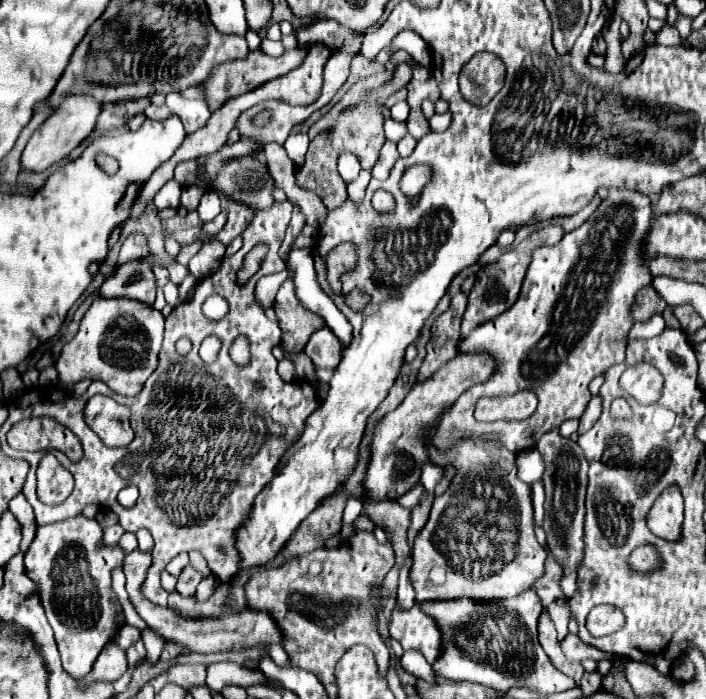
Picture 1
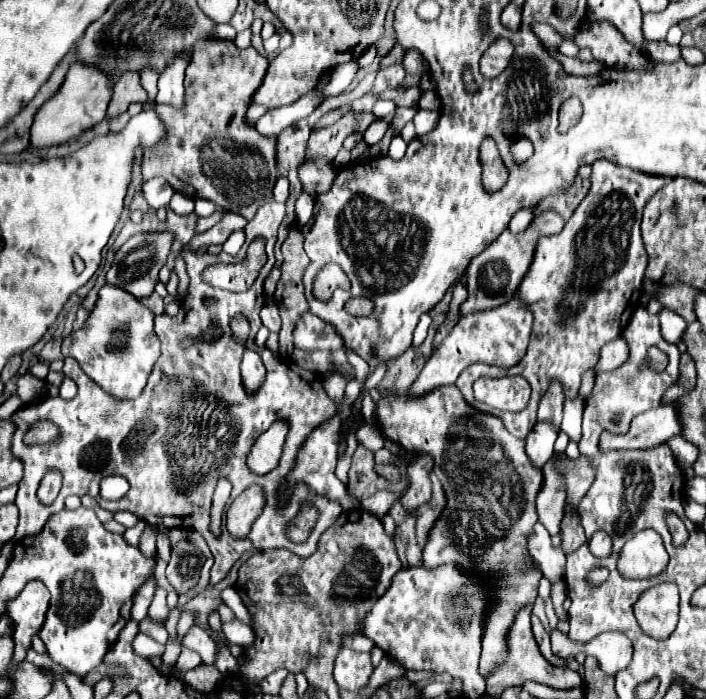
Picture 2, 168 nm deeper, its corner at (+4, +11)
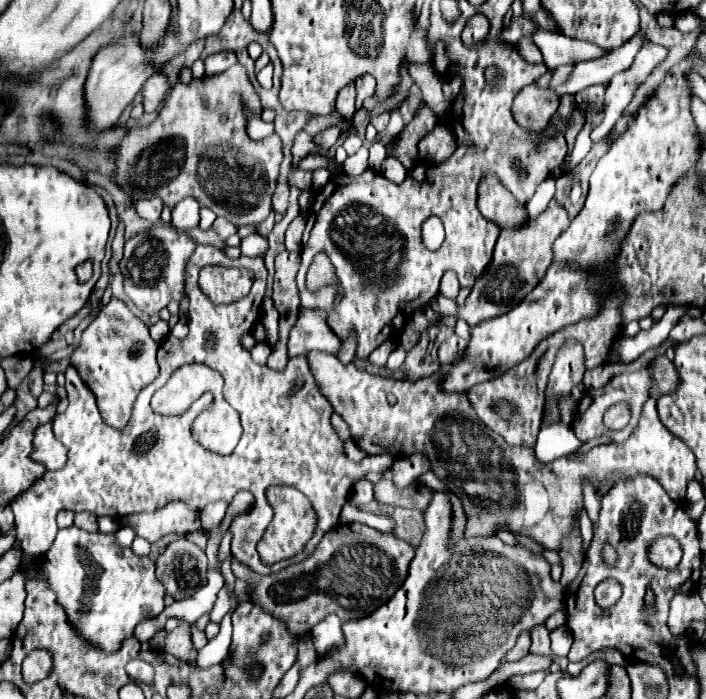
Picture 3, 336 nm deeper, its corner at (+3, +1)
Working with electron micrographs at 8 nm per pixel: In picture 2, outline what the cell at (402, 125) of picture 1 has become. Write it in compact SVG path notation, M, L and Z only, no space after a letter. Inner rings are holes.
M375 120L375 122L363 132L363 140L365 140L369 146L373 146L373 144L377 144L377 142L385 136L385 130L387 130L387 122Z

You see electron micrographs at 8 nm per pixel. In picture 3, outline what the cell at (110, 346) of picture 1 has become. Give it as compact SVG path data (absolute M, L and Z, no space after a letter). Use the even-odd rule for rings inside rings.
M112 298L100 310L94 322L82 332L82 340L72 352L70 364L94 392L100 414L108 426L124 428L132 416L132 408L140 390L158 378L158 346L160 344L152 340L148 326L138 316L134 316L130 308L118 298Z

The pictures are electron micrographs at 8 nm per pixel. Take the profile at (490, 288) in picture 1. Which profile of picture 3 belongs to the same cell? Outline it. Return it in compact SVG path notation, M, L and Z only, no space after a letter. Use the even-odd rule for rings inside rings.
M550 202L536 220L528 220L516 230L502 230L494 248L494 258L486 266L486 272L476 280L466 304L458 308L458 318L466 320L468 326L476 326L476 322L484 322L504 314L504 310L512 310L512 306L516 306L516 302L524 298L524 294L528 294L540 278L544 278L552 264L552 242L568 228L568 224L570 220L566 210L556 202Z

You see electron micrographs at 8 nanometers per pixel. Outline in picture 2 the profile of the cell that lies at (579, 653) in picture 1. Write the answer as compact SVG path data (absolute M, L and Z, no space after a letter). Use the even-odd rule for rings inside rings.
M565 582L552 584L550 597L553 602L553 608L555 608L555 614L557 614L559 618L567 618L567 612L563 610L563 602L567 597Z

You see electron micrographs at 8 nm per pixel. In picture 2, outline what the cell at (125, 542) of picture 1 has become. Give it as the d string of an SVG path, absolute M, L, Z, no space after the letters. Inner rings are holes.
M139 522L139 524L135 524L133 528L127 528L125 530L125 540L131 544L131 546L137 546L139 544L139 538L141 538L141 534L143 534L143 528L145 528L145 524L143 522Z

